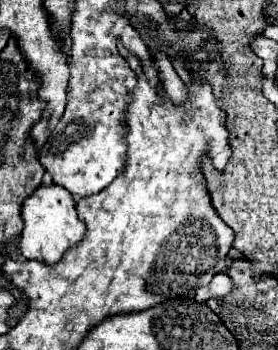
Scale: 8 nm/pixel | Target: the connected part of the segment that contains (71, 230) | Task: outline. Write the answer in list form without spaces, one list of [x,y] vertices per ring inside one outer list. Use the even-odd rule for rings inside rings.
[[[40,185],[24,203],[22,203],[22,219],[24,229],[20,233],[20,253],[26,259],[42,261],[46,265],[56,265],[62,255],[78,245],[86,233],[86,223],[78,219],[74,209],[74,199],[70,191],[58,185]]]

